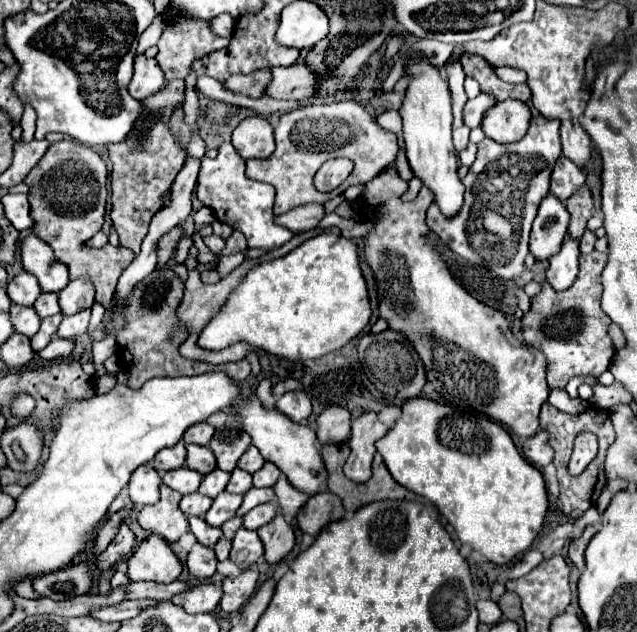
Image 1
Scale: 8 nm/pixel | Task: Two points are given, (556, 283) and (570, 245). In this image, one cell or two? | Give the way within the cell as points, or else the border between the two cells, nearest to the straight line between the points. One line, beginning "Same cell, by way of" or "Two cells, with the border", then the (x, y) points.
Same cell, by way of (560, 275)

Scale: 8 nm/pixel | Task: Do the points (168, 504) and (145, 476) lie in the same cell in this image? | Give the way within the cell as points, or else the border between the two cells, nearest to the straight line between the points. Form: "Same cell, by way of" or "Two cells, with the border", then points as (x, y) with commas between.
Two cells, with the border (139, 508), (147, 505), (154, 505), (156, 504), (156, 502), (158, 502), (159, 489), (162, 484)

